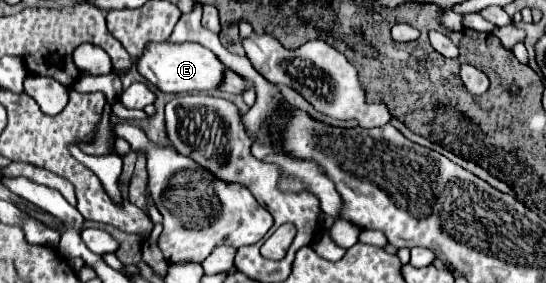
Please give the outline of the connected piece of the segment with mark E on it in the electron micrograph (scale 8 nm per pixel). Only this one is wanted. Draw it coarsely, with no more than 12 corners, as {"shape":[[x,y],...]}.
{"shape":[[150,42],[136,60],[162,92],[214,90],[222,62],[204,46]]}

